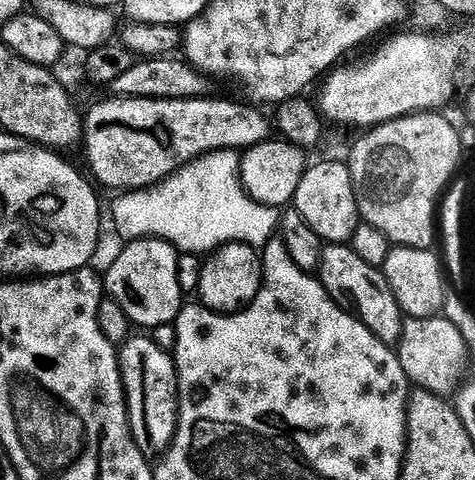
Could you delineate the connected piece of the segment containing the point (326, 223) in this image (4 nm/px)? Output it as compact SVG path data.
M345 161L318 162L315 166L313 163L302 175L292 206L304 216L304 220L308 220L308 224L312 224L312 232L316 232L323 243L349 243L360 221L349 165Z

